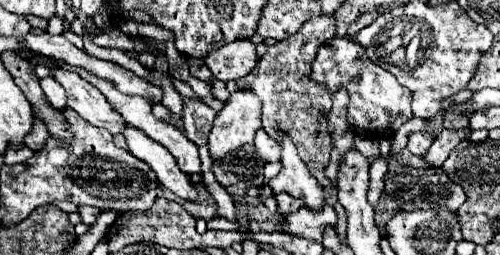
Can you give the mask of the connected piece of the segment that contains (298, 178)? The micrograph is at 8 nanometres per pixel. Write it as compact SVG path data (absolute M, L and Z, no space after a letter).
M284 141L282 145L282 169L280 173L270 179L270 189L274 193L288 193L294 199L302 199L304 207L312 211L320 211L324 207L324 189L308 171L306 163L296 153L292 141Z

